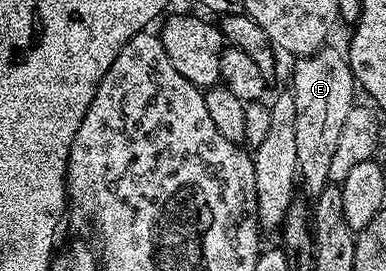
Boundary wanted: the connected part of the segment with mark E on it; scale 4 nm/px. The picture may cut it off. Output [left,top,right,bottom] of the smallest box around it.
[292,47,356,199]

